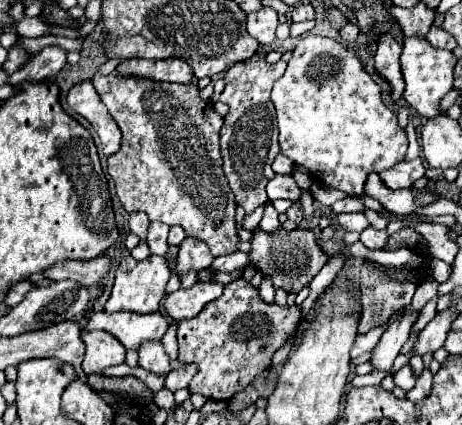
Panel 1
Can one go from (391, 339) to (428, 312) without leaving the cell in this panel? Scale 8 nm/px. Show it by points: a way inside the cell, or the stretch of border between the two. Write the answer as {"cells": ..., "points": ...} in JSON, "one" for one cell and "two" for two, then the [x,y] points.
{"cells":"two","points":[[400,353],[402,347],[405,345],[405,343],[407,343],[409,339],[412,327],[418,320],[419,313]]}

